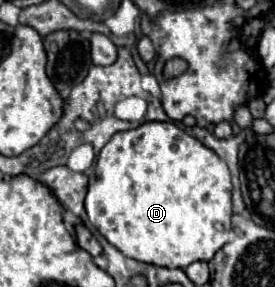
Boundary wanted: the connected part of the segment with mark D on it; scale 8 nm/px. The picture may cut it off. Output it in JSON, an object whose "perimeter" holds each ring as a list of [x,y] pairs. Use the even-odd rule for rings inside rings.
{"perimeter":[[[146,121],[140,127],[132,131],[122,131],[116,133],[100,151],[96,171],[94,171],[94,181],[88,185],[88,195],[86,195],[86,211],[90,217],[90,223],[114,245],[118,247],[126,257],[132,257],[136,261],[148,263],[148,265],[158,265],[158,267],[188,267],[194,261],[210,261],[214,253],[228,241],[228,231],[230,231],[230,217],[232,217],[232,183],[230,183],[230,171],[228,165],[206,145],[202,145],[196,137],[184,133],[180,127],[174,123],[162,123],[162,121]]]}

